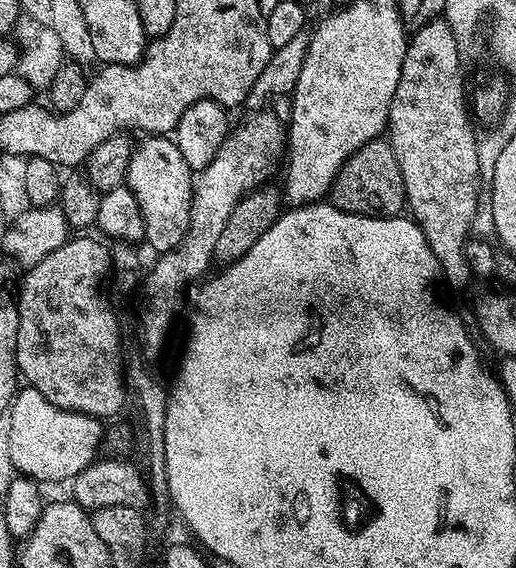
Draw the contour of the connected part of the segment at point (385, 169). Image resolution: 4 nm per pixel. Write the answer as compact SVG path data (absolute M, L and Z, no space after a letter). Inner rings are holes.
M387 138L371 139L340 166L332 182L330 202L340 211L375 219L395 219L405 210L402 172Z

